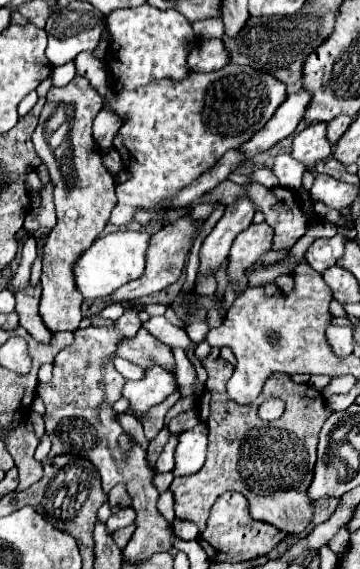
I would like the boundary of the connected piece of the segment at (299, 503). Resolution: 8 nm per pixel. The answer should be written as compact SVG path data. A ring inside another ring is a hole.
M213 347L201 363L209 373L205 391L197 399L197 413L209 429L207 459L195 475L173 479L169 491L175 499L177 519L193 521L199 531L203 531L215 499L227 491L241 491L253 519L279 527L289 535L301 533L313 517L313 503L307 499L305 491L313 479L317 437L323 423L333 413L327 407L323 393L309 383L293 383L289 375L271 375L255 403L237 405L227 399L225 391L233 367L219 355L219 349ZM271 397L283 399L287 409L277 421L261 421L257 407Z

